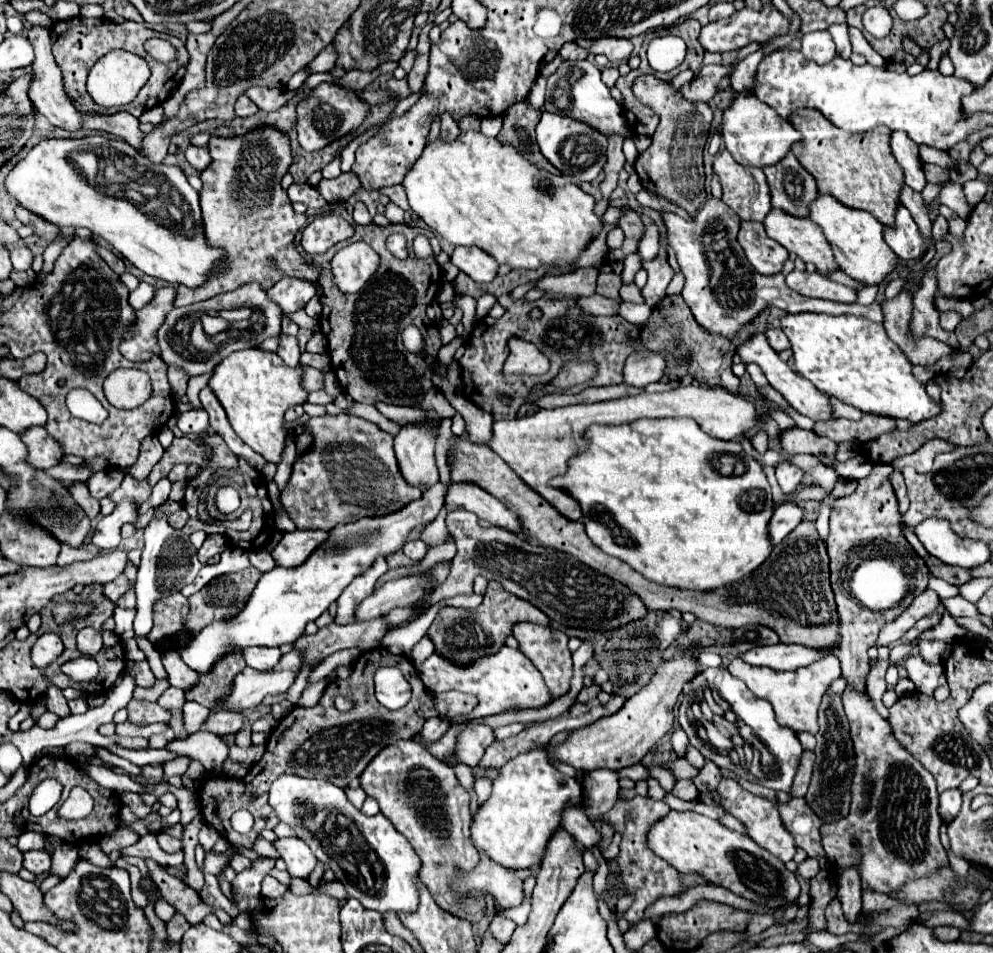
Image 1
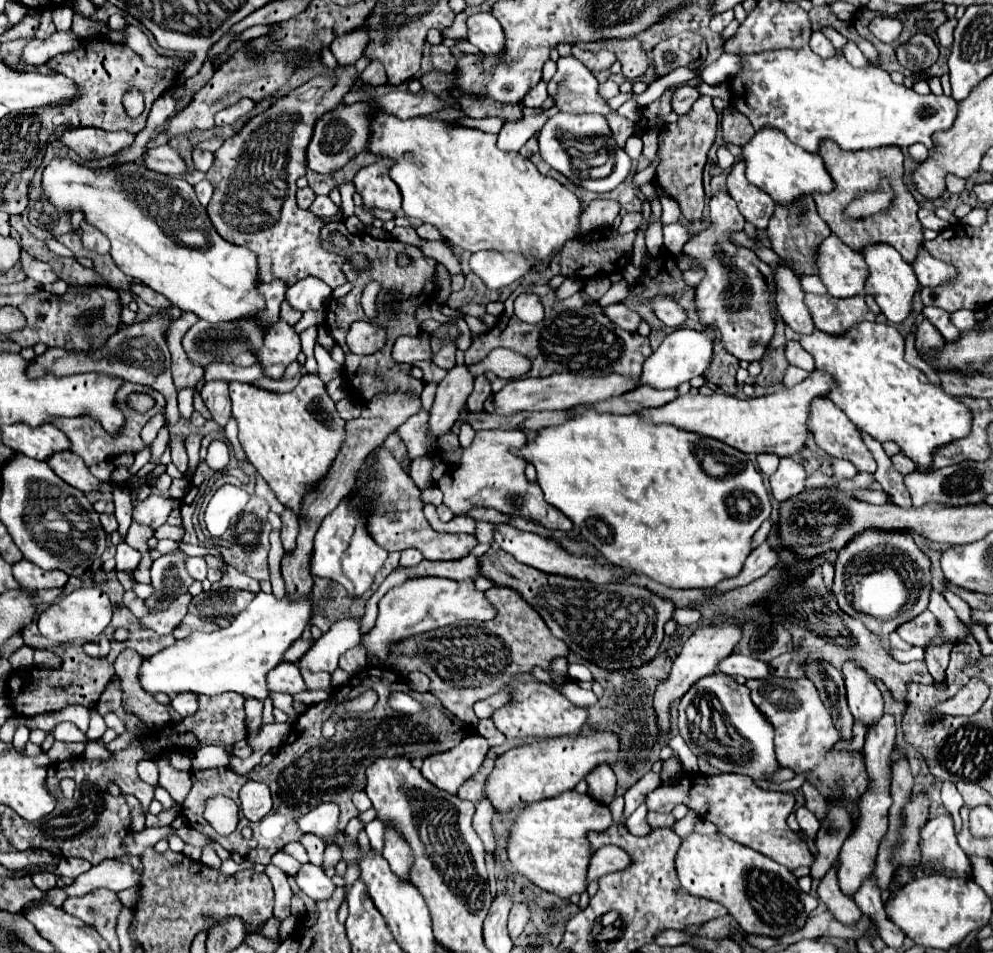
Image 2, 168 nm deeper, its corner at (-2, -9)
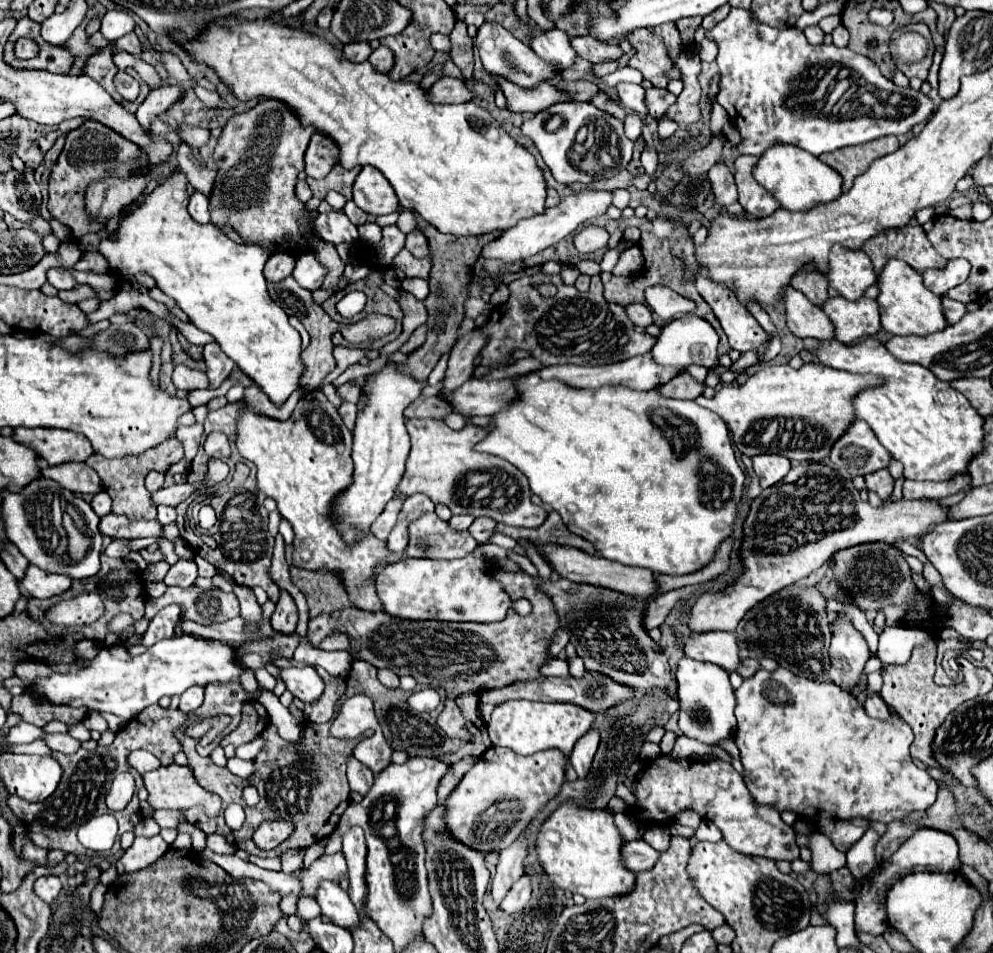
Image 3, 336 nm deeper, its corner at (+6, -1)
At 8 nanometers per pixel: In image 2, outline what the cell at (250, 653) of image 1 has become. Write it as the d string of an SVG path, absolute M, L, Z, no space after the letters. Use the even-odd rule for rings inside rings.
M281 661L271 673L267 673L267 687L275 693L289 693L295 695L299 691L305 691L303 677L299 675L299 669L291 661Z

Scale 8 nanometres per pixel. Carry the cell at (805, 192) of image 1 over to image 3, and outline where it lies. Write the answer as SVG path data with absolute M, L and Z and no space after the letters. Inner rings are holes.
M811 269L805 271L805 273L799 273L799 277L793 279L793 287L799 289L817 307L821 307L823 301L829 299L827 277L821 275L821 273L815 273Z

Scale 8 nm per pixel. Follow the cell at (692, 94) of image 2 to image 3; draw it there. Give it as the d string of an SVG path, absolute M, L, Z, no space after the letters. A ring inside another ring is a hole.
M645 89L645 105L647 105L647 113L655 119L659 119L673 103L675 103L675 95L671 95L667 89Z

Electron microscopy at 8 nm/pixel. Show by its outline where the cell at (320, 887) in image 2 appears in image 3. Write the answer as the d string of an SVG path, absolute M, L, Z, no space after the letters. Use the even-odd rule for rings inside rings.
M323 881L317 891L317 903L327 919L331 919L333 925L343 927L347 931L353 931L359 927L359 913L355 905L351 903L349 895L331 881Z

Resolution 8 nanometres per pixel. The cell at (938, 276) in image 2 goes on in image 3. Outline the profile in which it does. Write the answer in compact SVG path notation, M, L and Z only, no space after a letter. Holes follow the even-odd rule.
M953 259L945 269L929 269L923 273L925 287L935 295L943 297L949 289L961 285L969 277L971 265L965 259Z

